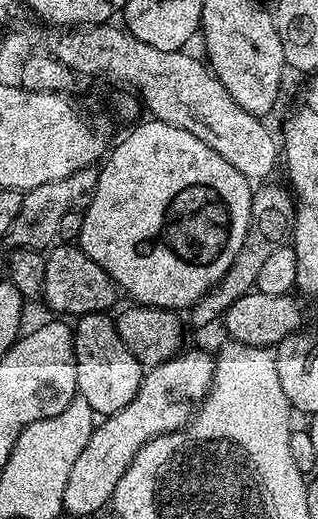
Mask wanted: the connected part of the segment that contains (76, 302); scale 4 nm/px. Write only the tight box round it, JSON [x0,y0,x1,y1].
[42,244,120,316]

